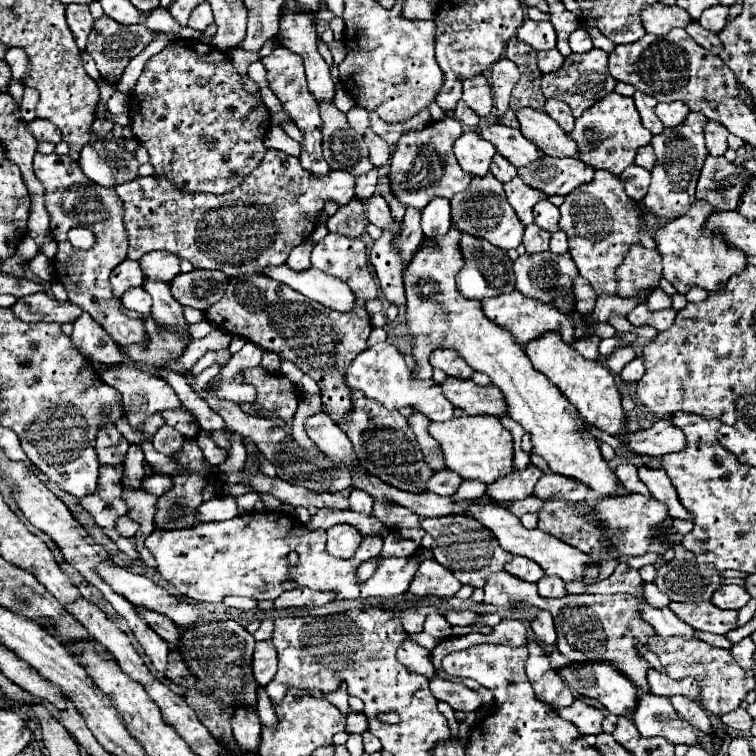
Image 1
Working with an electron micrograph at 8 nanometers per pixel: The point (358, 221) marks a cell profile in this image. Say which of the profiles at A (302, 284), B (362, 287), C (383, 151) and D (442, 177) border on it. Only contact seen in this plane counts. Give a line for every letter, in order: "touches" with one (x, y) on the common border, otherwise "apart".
A: apart
B: touches (346, 235)
C: apart
D: apart

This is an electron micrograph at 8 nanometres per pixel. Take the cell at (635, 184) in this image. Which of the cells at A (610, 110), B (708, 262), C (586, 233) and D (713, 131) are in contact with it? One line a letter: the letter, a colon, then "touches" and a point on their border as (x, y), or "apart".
A: touches (626, 167)
B: apart
C: touches (625, 190)
D: apart

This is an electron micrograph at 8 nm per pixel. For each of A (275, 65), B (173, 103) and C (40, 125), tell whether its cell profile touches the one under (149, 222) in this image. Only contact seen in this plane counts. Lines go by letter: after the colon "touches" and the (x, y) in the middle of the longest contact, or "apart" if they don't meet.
A: touches (310, 171)
B: touches (206, 193)
C: apart

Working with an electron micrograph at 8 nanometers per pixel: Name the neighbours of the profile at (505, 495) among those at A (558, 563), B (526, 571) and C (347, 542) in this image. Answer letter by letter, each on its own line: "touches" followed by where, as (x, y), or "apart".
A: touches (494, 499)
B: apart
C: apart

